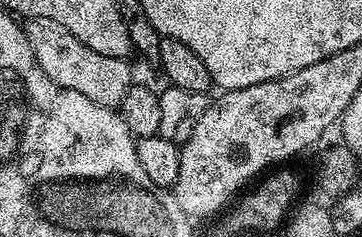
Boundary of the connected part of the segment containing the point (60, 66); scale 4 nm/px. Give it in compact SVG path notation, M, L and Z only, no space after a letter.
M28 18L25 22L29 48L33 48L33 56L37 56L37 64L41 64L41 72L49 76L61 88L69 88L73 92L81 92L81 96L89 96L102 106L118 107L119 102L129 92L133 84L131 78L131 62L125 58L101 56L101 52L93 52L93 48L85 48L77 36L61 28L48 18Z

